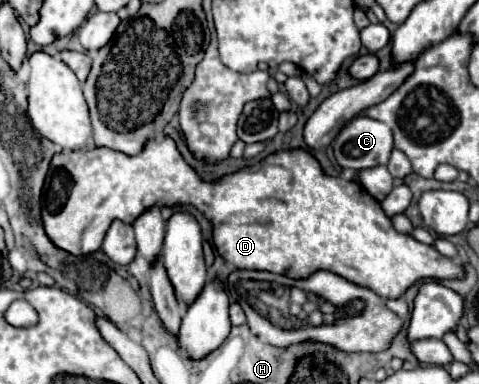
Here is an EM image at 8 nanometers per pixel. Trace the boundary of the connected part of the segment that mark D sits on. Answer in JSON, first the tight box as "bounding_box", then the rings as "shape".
{"bounding_box":[43,136,463,298],"shape":[[[163,136],[163,140],[147,140],[147,146],[143,146],[143,150],[135,156],[109,148],[83,150],[83,158],[71,158],[71,168],[73,170],[69,172],[61,164],[55,170],[49,170],[43,188],[43,222],[47,236],[59,248],[77,256],[97,252],[113,220],[119,218],[125,224],[133,224],[153,206],[173,208],[181,204],[201,210],[201,214],[213,224],[215,250],[235,268],[269,270],[291,278],[305,278],[323,268],[353,284],[373,290],[381,298],[399,298],[413,282],[421,278],[463,278],[463,268],[457,262],[445,258],[433,246],[417,242],[413,236],[399,234],[385,216],[381,204],[367,194],[359,182],[327,176],[317,158],[307,150],[273,152],[259,164],[225,174],[215,182],[205,182],[197,170],[183,160],[171,136]]]}

